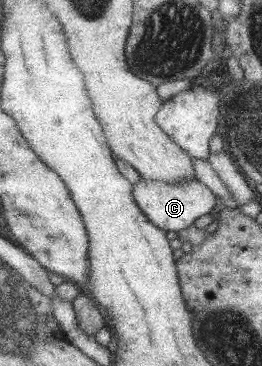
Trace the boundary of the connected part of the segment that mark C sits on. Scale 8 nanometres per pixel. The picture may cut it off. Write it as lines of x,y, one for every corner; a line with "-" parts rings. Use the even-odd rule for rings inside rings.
196,179
179,183
142,180
134,185
133,194
140,209
149,217
150,221
166,231
177,232
192,228
196,219
200,219
202,215
213,213
218,204
223,204
214,191

